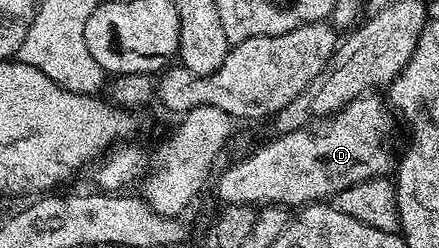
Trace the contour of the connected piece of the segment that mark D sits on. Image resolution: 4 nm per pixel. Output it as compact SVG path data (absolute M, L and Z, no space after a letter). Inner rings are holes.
M380 95L360 96L335 115L318 119L312 126L274 135L274 140L231 165L218 178L220 203L279 204L297 210L306 204L328 201L338 192L364 180L388 177L395 168L395 152L393 156L393 148L389 145L395 116L390 105L377 96Z

